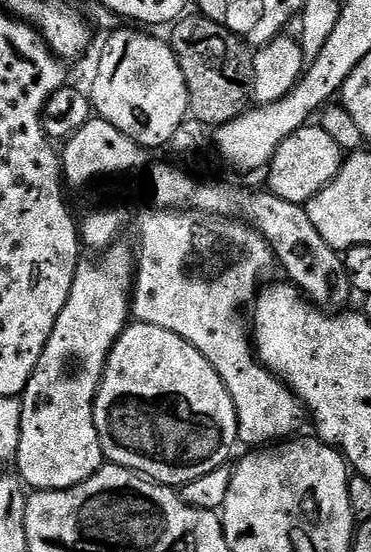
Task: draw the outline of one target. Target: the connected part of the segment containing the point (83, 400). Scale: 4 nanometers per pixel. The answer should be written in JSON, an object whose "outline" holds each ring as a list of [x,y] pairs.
{"outline":[[[123,242],[112,244],[100,256],[103,257],[96,264],[80,263],[73,278],[73,286],[69,290],[65,310],[61,310],[53,326],[53,334],[49,334],[49,342],[44,346],[41,358],[21,397],[23,409],[17,472],[24,485],[31,490],[73,488],[90,478],[105,463],[95,425],[95,396],[99,393],[99,383],[103,380],[107,356],[129,323],[135,261],[132,249],[126,248]]]}

